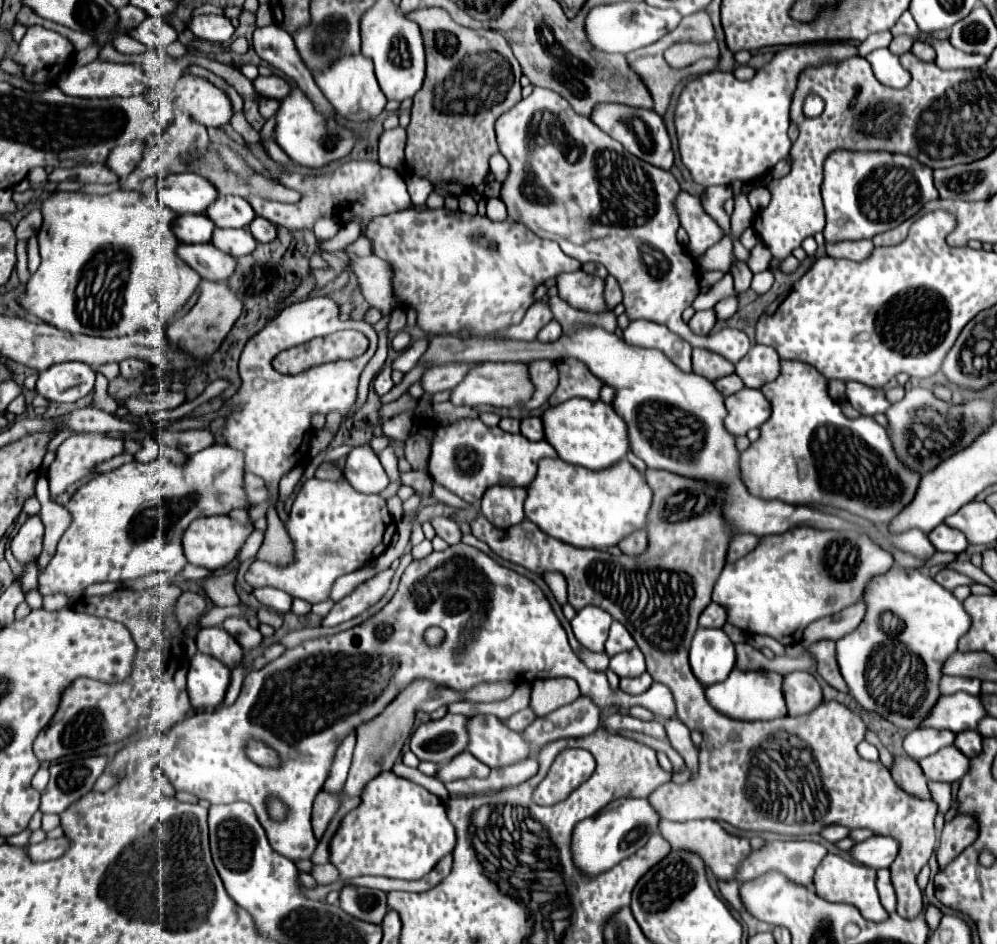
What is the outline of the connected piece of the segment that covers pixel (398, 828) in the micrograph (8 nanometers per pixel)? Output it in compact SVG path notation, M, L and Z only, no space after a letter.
M393 771L381 773L361 793L361 805L351 811L331 841L331 863L339 869L343 879L359 875L381 875L391 879L421 879L425 877L445 855L455 849L455 827L447 817L447 809L439 797L421 789L419 785L397 777Z

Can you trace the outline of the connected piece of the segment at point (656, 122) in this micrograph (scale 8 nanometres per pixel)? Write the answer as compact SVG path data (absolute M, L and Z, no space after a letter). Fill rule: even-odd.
M597 105L593 109L591 121L599 125L605 133L609 133L615 141L619 141L629 153L635 157L669 171L673 165L673 151L671 151L671 141L663 123L663 117L651 109L637 109L637 107L627 107L627 105Z

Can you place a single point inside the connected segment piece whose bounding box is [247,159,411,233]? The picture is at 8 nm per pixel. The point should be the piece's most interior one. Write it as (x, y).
(361, 190)

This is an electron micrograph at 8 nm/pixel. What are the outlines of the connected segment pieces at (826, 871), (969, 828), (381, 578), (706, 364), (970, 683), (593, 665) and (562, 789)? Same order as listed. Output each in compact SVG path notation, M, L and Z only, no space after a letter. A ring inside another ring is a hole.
M829 853L821 865L817 867L815 871L815 879L813 879L813 885L815 885L815 893L819 897L823 897L825 901L833 901L833 903L849 903L853 907L857 907L861 911L861 915L869 921L885 921L889 915L887 911L883 909L883 905L879 903L879 895L877 895L877 887L875 887L875 869L863 869L863 867L857 867L855 863L839 857L839 855L833 855Z
M957 813L951 821L947 821L937 847L939 867L947 865L961 853L961 849L969 847L977 839L977 833L979 833L979 821L975 815Z
M385 569L381 573L377 573L375 577L367 579L365 583L361 583L351 595L343 597L339 603L333 605L333 609L329 611L329 615L321 621L323 627L335 627L343 621L349 621L357 615L361 615L365 609L369 609L371 605L375 605L389 589L391 579L393 579L393 569Z
M693 349L693 373L707 377L709 381L715 381L719 377L731 375L733 371L735 371L735 365L725 357L707 349Z
M951 675L941 677L941 693L943 695L953 695L957 691L979 695L981 693L981 681L971 679L971 677L951 677Z
M581 649L577 655L579 655L579 659L581 659L589 669L605 671L605 669L609 667L609 657L607 657L607 653L593 653L593 651Z
M565 749L557 755L547 777L533 791L537 805L555 805L563 801L595 771L595 759L585 749Z

